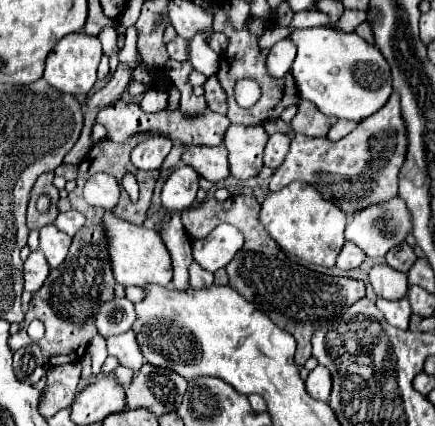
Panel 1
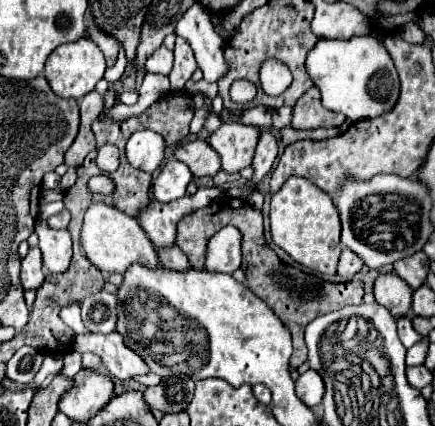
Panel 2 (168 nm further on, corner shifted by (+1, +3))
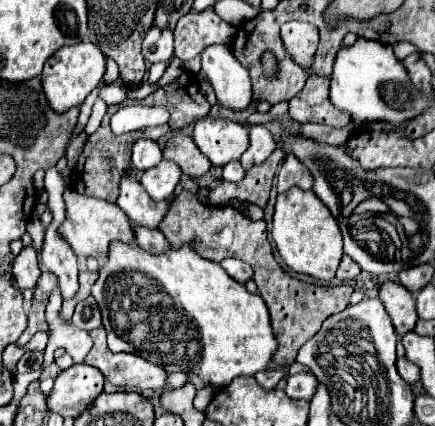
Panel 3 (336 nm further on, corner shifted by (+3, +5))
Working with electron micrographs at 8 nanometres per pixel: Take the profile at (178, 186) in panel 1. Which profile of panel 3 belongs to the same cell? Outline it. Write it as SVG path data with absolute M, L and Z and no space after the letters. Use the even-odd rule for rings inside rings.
M162 160L158 166L144 170L144 176L140 178L140 182L154 200L166 200L174 192L180 176L182 172L178 164Z

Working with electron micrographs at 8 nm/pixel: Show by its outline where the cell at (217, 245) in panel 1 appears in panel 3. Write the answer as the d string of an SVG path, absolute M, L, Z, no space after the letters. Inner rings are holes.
M226 258L226 260L220 262L220 264L222 264L222 268L224 268L236 282L240 282L240 284L246 284L246 282L252 278L252 274L254 274L254 270L252 270L250 264L246 264L246 262L242 262L242 260L236 260L236 258Z

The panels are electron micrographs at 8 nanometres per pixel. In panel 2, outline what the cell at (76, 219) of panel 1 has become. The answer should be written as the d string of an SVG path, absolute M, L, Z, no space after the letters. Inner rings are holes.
M66 208L60 214L48 218L48 226L50 228L68 228L68 224L70 224L70 212Z

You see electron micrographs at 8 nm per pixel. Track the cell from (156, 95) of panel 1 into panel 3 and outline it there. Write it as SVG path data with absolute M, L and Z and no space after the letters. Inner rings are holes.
M106 84L106 86L100 88L98 98L102 98L106 104L120 104L126 98L126 88L116 86L116 84Z

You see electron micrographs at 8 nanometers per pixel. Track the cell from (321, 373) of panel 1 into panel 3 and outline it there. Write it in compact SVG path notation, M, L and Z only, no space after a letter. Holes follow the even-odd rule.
M296 374L288 376L286 394L294 400L310 400L314 396L314 388L318 386L318 380L314 374Z

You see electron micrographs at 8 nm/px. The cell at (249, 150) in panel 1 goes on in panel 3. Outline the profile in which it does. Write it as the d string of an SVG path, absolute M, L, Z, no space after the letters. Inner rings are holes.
M206 116L196 122L192 140L214 166L226 166L246 152L248 132L250 130L242 124Z

